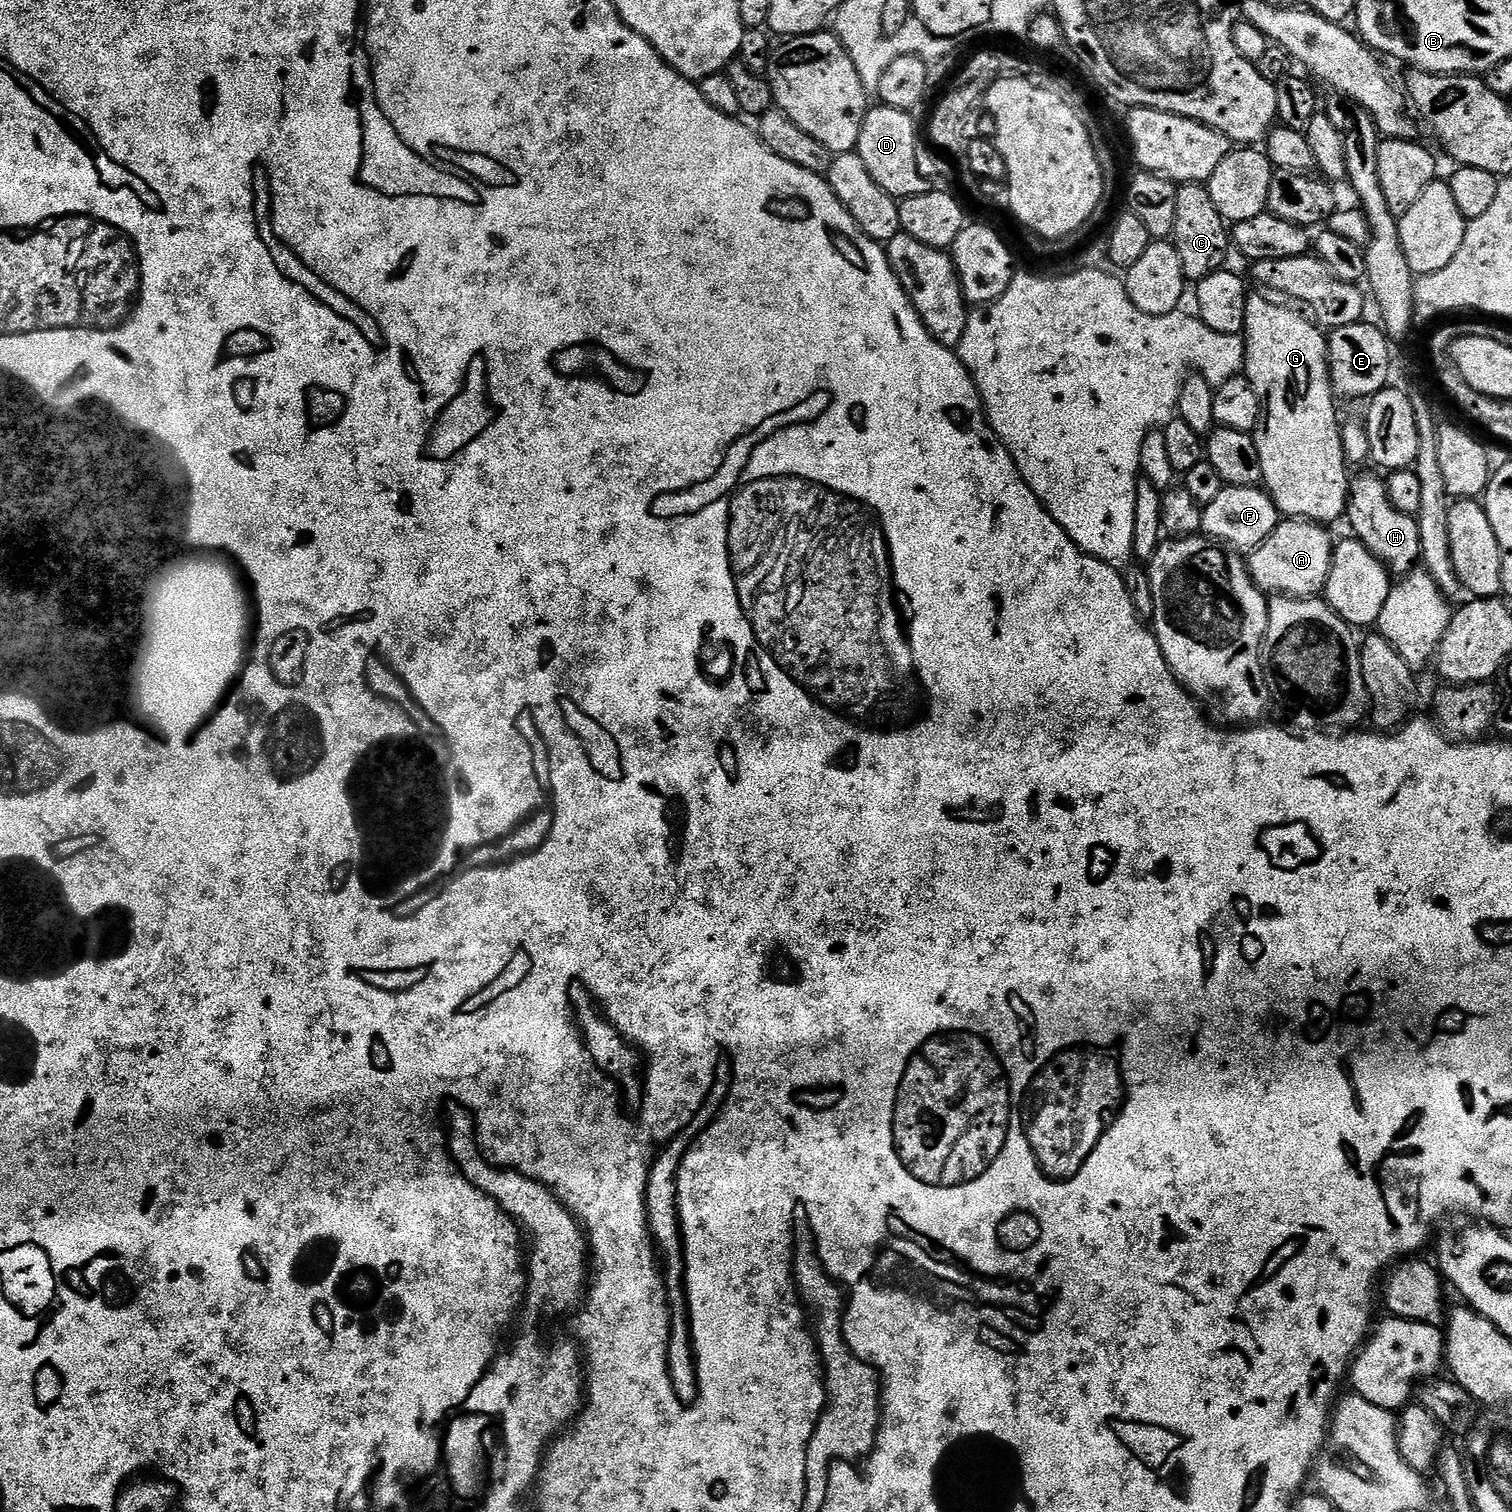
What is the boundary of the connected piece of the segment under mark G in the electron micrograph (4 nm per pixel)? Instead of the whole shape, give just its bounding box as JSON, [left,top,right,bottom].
[1244,294,1350,526]

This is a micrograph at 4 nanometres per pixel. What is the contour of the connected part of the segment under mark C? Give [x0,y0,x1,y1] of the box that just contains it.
[1171,184,1230,282]

